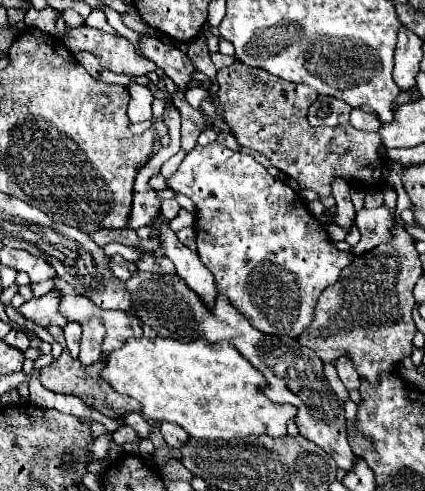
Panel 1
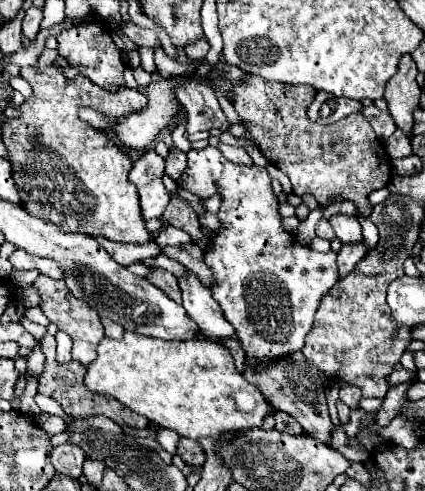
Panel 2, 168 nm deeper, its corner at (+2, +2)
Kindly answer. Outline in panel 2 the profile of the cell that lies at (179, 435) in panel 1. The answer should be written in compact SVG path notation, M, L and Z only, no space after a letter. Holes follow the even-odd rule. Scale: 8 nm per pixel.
M180 439L178 443L178 455L188 463L188 465L194 465L194 467L202 467L204 463L204 451L200 449L200 445L194 441L194 439Z

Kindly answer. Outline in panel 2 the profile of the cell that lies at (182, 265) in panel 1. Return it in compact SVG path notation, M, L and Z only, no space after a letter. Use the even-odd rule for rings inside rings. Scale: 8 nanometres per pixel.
M196 275L180 279L182 307L198 323L200 333L208 341L220 343L222 339L236 339L234 327L224 319L222 309L212 299L212 291L204 287Z

